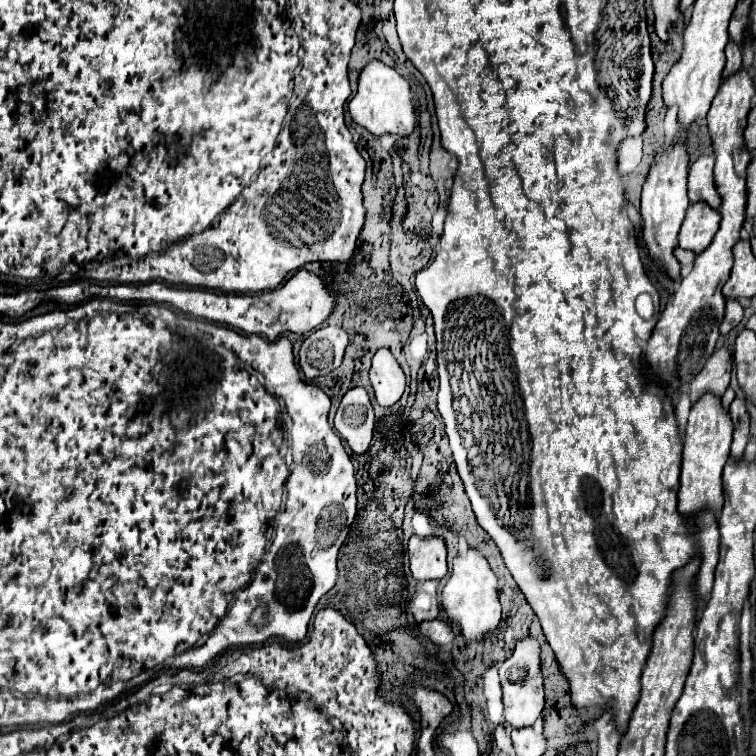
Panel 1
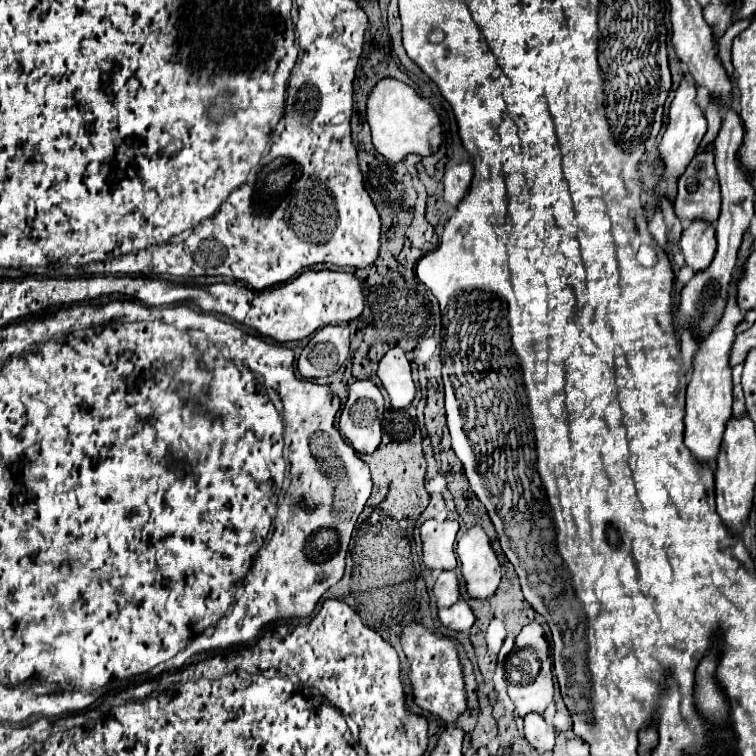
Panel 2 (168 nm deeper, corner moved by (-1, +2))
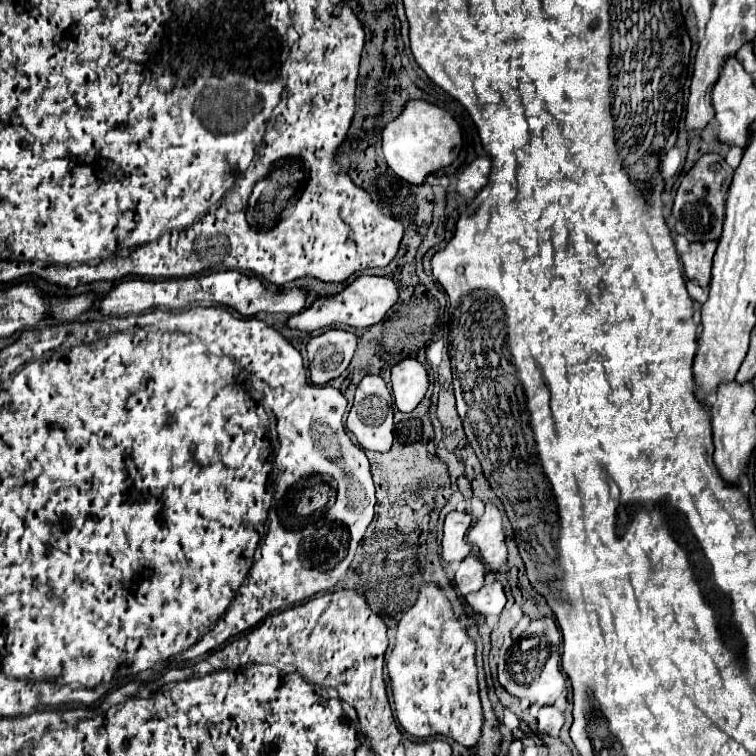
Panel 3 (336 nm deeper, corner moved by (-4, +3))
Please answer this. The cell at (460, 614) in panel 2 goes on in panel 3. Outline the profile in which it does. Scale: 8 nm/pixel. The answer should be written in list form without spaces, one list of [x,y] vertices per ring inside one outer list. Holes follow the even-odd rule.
[[[493,581],[489,585],[485,585],[483,589],[475,591],[475,593],[469,593],[467,595],[467,603],[479,611],[483,617],[487,617],[489,621],[497,621],[499,613],[503,611],[505,603],[507,603],[507,597],[505,597],[505,589],[503,589],[503,583],[501,581]]]

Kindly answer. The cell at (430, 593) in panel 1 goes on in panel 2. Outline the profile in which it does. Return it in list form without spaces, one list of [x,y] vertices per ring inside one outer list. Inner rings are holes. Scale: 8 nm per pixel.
[[[442,572],[436,582],[434,582],[434,588],[432,588],[432,594],[434,594],[434,600],[436,600],[436,606],[438,608],[448,608],[452,606],[456,600],[458,600],[458,576],[456,572]]]

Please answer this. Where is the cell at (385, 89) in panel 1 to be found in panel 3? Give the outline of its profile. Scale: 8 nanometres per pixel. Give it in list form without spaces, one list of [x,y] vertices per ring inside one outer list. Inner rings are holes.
[[[409,101],[403,113],[383,129],[383,155],[387,165],[395,171],[395,175],[413,185],[423,185],[429,175],[451,165],[461,147],[463,135],[457,121],[445,109],[425,101]]]

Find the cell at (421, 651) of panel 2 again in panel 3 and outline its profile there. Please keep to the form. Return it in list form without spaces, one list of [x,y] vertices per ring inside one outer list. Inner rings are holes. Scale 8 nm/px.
[[[433,581],[419,585],[415,605],[399,621],[387,669],[397,719],[401,727],[417,739],[443,735],[467,749],[479,747],[485,719],[479,705],[475,641],[469,637],[467,627],[469,625],[453,613],[451,601],[445,597],[441,585]]]

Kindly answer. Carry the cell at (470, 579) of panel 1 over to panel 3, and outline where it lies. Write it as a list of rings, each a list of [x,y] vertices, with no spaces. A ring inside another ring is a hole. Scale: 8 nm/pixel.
[[[487,503],[483,517],[469,529],[467,541],[479,549],[483,561],[495,571],[507,561],[507,545],[505,545],[505,529],[501,511],[497,505]]]

